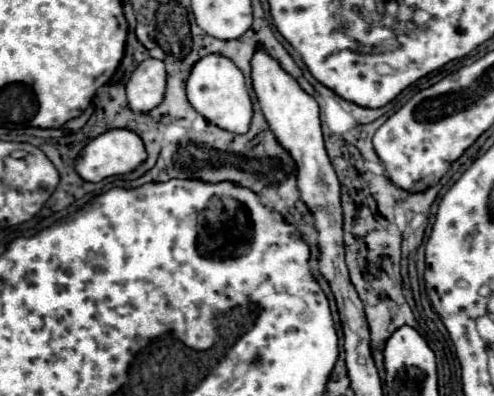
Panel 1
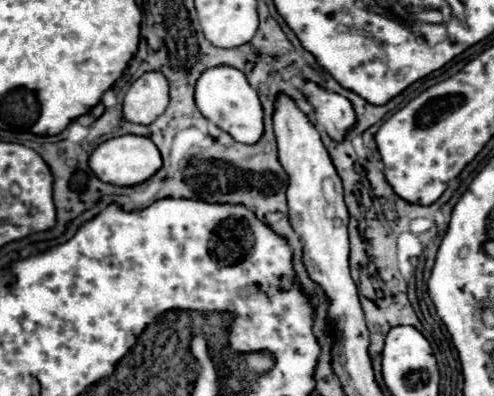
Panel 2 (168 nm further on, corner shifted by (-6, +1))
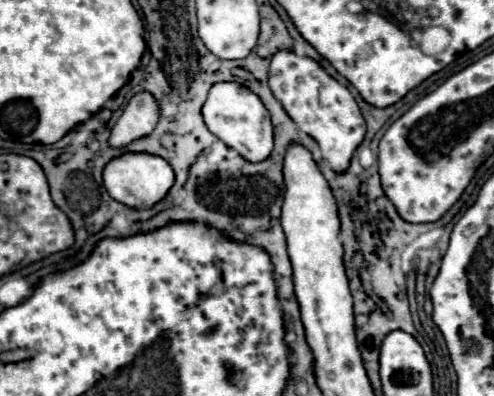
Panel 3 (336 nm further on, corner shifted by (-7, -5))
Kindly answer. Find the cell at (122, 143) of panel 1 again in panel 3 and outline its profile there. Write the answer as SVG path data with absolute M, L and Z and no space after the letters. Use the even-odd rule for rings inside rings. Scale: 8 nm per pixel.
M124 154L108 162L104 168L104 186L116 202L130 208L152 208L164 200L168 190L174 186L174 170L168 162L164 162L164 158L156 158L152 154Z

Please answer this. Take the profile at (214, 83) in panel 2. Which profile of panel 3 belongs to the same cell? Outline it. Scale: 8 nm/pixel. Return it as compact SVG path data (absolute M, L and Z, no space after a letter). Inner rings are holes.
M236 82L216 84L208 94L208 100L202 108L202 116L204 116L208 130L216 138L220 138L228 148L234 148L248 162L264 162L270 156L270 152L274 148L270 114L266 110L266 106L262 104L262 100L248 88L244 88Z

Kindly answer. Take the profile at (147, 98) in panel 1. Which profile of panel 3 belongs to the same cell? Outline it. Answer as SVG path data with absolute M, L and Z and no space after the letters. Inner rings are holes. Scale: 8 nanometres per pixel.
M148 92L136 94L124 108L116 126L112 128L108 146L124 148L138 138L148 136L156 128L156 122L160 116L160 110L156 110L156 106L158 104L152 94L148 94Z

